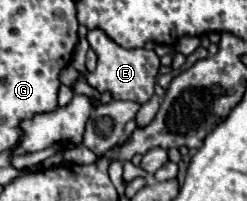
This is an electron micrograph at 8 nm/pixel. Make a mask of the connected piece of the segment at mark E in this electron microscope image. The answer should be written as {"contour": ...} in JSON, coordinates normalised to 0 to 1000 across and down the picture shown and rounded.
{"contour":[[[405,139],[356,149],[348,189],[356,189],[372,249],[397,269],[389,348],[340,358],[348,408],[364,428],[381,428],[397,458],[421,458],[421,448],[453,458],[462,498],[534,498],[559,517],[583,517],[591,498],[607,498],[607,478],[623,468],[632,378],[640,378],[640,338],[648,338],[648,289],[623,249],[591,249],[591,239],[510,249],[510,239],[478,229],[453,189],[437,189],[429,159]]]}

